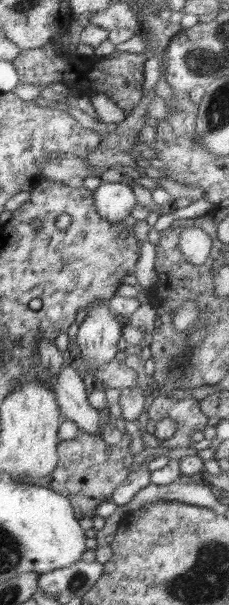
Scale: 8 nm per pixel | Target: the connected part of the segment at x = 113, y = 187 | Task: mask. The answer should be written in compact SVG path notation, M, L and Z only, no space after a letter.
M105 182L93 191L93 203L96 204L97 215L108 223L121 222L131 215L136 201L135 192L128 182Z

